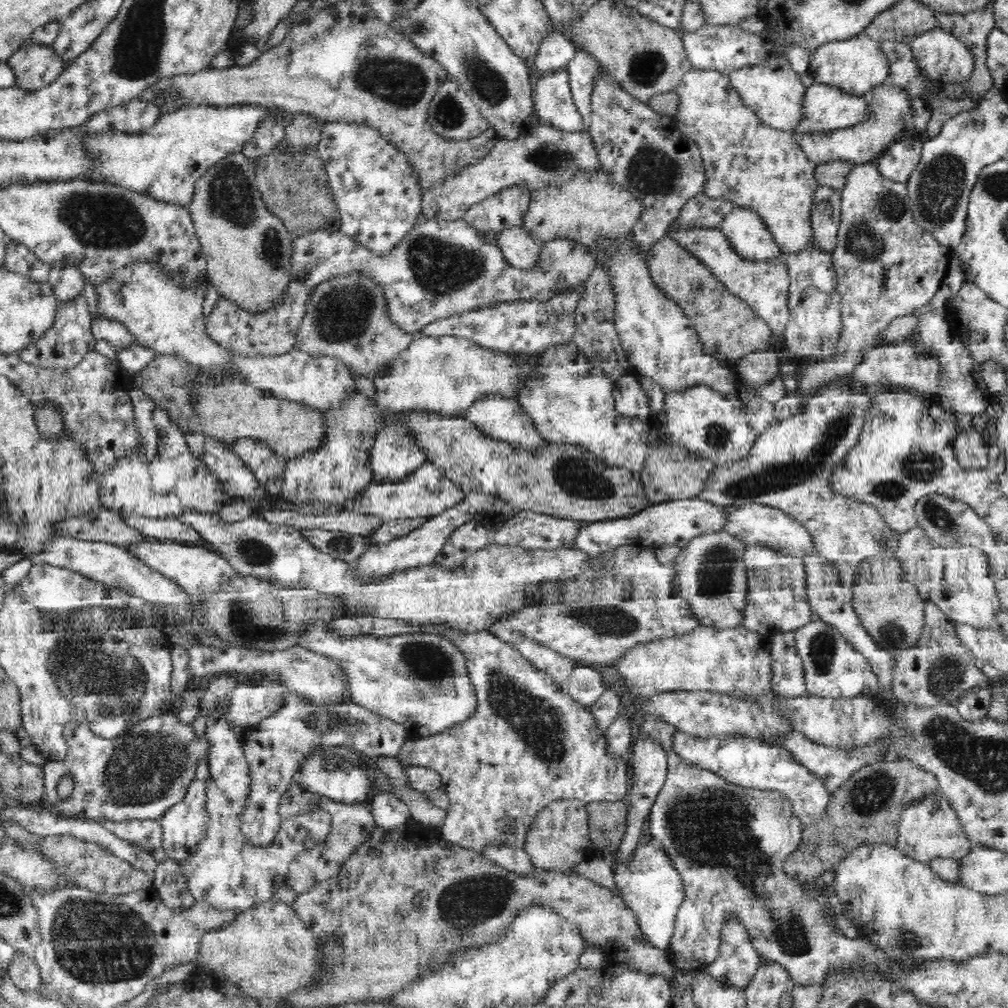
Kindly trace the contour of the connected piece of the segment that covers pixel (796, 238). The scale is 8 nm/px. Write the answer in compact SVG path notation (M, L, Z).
M692 69L686 72L682 77L682 82L678 85L678 88L674 90L678 95L679 103L678 110L672 117L675 121L675 126L684 135L688 135L692 140L695 140L695 144L701 151L703 157L704 168L706 169L706 177L708 177L708 184L706 184L706 195L712 198L723 198L730 200L736 204L739 208L748 208L753 210L760 216L760 219L764 222L768 231L772 233L774 239L777 240L778 245L782 249L783 254L794 254L799 250L802 250L808 243L813 240L812 228L810 225L810 209L811 200L815 190L819 187L817 180L815 179L815 168L817 167L812 160L806 155L806 152L801 148L801 145L797 142L793 131L786 129L771 128L769 125L764 125L758 119L758 116L743 103L739 93L734 89L732 85L730 75L714 70L714 69Z

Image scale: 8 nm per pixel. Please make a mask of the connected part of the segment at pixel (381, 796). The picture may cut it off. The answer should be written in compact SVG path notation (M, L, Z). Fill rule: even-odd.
M392 791L373 793L369 805L375 824L382 829L394 830L412 818L408 805Z

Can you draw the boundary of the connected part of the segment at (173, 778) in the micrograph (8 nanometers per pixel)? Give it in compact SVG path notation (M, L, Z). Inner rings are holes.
M166 700L163 711L156 713L152 716L147 716L142 720L139 720L129 731L123 732L120 736L107 739L95 736L91 731L90 727L86 725L86 722L68 721L63 728L63 735L66 742L69 744L67 757L63 761L50 761L43 765L45 772L45 794L42 804L44 806L53 805L55 806L58 814L62 817L80 817L81 819L99 820L100 817L106 817L110 820L123 821L123 820L144 820L144 819L160 819L162 816L172 808L174 804L181 803L184 800L186 794L188 794L190 784L196 780L196 770L198 770L198 764L200 760L208 760L209 752L212 750L212 743L210 743L209 736L204 733L203 736L198 736L196 730L192 727L192 723L185 724L178 718L179 703L172 700ZM70 776L70 780L74 782L74 791L68 798L61 800L58 798L58 784L62 778Z

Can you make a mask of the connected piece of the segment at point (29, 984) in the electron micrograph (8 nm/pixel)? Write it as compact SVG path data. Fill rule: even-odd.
M18 952L6 971L10 974L13 985L22 992L39 990L41 986L40 969L35 963L34 955L31 952Z

